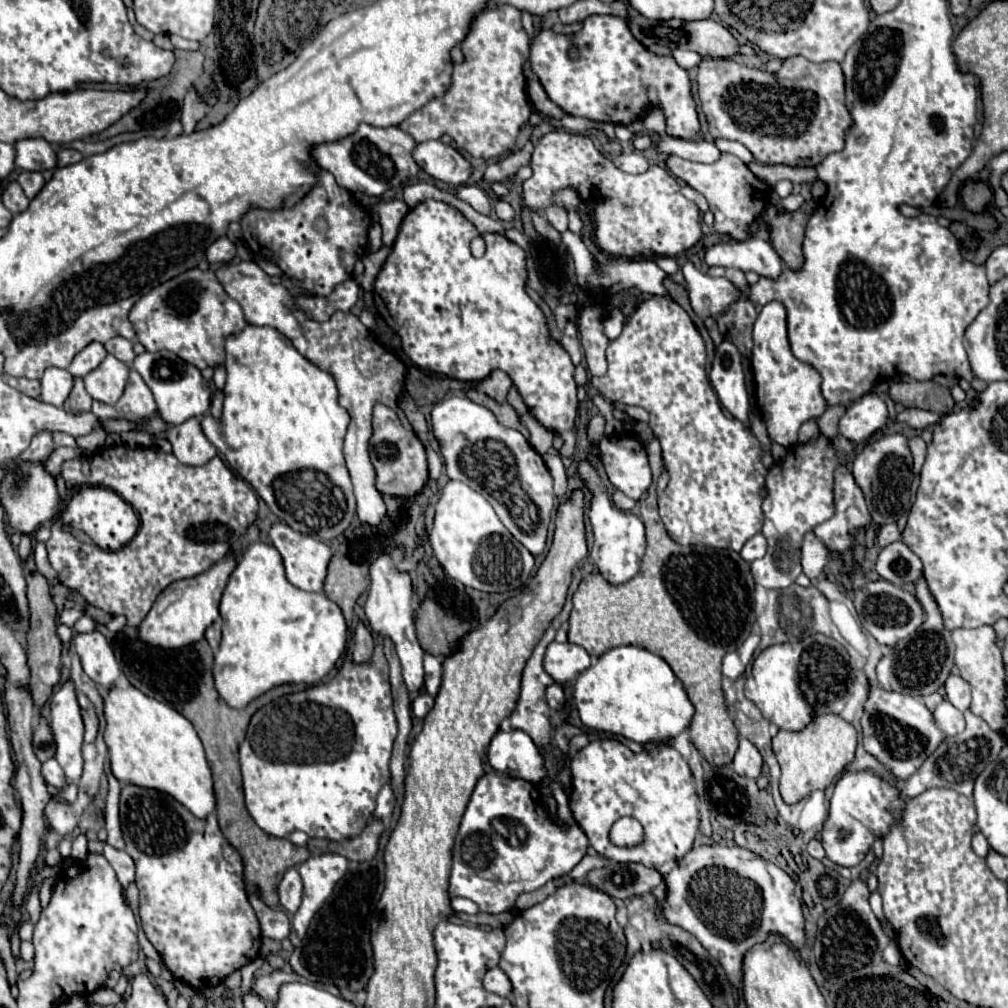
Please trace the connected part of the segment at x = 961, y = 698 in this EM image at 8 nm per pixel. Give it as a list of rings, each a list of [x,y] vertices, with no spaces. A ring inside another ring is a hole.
[[[950,675],[950,677],[946,679],[944,687],[946,687],[948,701],[950,701],[956,709],[966,711],[966,709],[970,707],[970,697],[972,697],[972,695],[970,695],[970,687],[968,687],[968,683],[966,683],[962,677]]]

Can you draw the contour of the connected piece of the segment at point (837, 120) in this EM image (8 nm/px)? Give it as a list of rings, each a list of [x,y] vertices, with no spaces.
[[[794,55],[782,61],[778,73],[762,69],[750,69],[734,59],[704,57],[698,65],[698,97],[702,111],[708,117],[710,135],[714,139],[728,139],[746,145],[754,159],[762,165],[790,165],[790,167],[816,167],[830,153],[844,149],[844,133],[852,125],[852,117],[846,109],[846,83],[840,63],[812,63],[802,55]]]

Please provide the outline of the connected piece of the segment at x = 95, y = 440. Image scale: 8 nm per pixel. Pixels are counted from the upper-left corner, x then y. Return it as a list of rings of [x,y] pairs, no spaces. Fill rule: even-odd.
[[[99,427],[88,435],[76,438],[77,446],[92,453],[98,452],[104,447],[107,436],[108,432]]]

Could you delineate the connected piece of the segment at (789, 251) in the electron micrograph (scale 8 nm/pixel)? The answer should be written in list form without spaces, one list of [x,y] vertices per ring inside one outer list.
[[[768,205],[760,215],[770,225],[770,243],[782,261],[798,269],[802,265],[802,239],[808,217],[798,209],[794,213],[778,213],[774,205]]]

